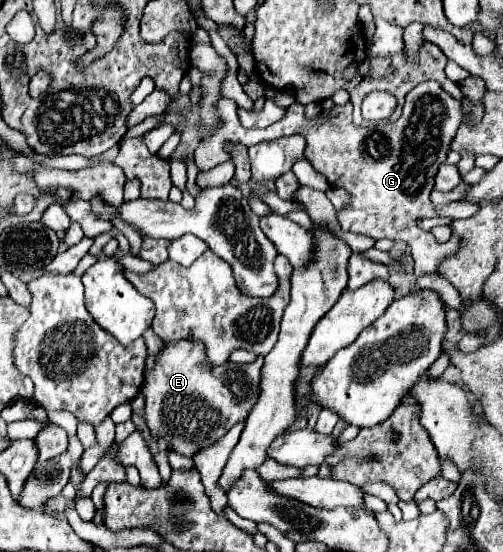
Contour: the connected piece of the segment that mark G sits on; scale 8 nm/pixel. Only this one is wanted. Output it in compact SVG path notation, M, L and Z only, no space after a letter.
M421 82L407 94L403 116L393 124L357 127L353 124L352 113L353 105L349 101L345 106L335 106L323 122L319 122L319 118L307 120L305 106L295 102L287 108L279 122L263 129L247 129L239 122L236 102L223 98L219 102L223 122L209 138L199 141L194 161L201 173L230 160L231 152L225 144L255 146L257 142L275 140L279 136L305 134L307 160L311 166L323 174L333 188L343 188L351 196L349 206L337 212L341 228L377 240L403 240L411 246L415 276L437 274L441 262L459 250L459 239L452 236L445 244L437 242L431 232L417 228L417 220L431 217L469 218L480 208L478 204L469 204L464 200L442 206L433 206L429 200L433 178L447 158L453 134L461 124L461 102L451 98L437 82Z

